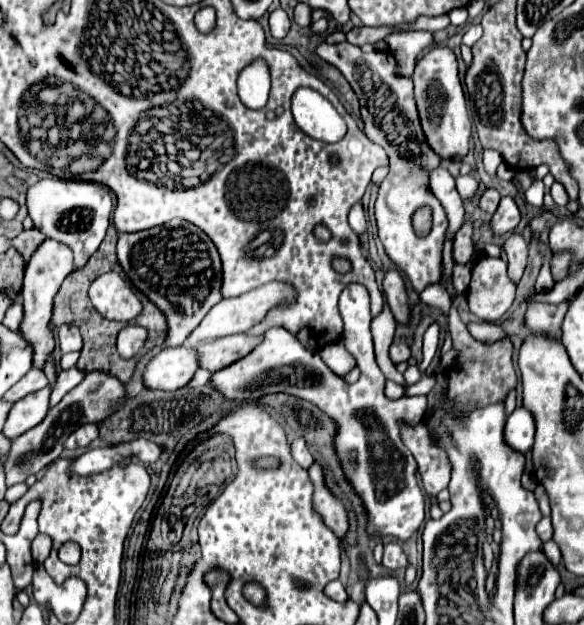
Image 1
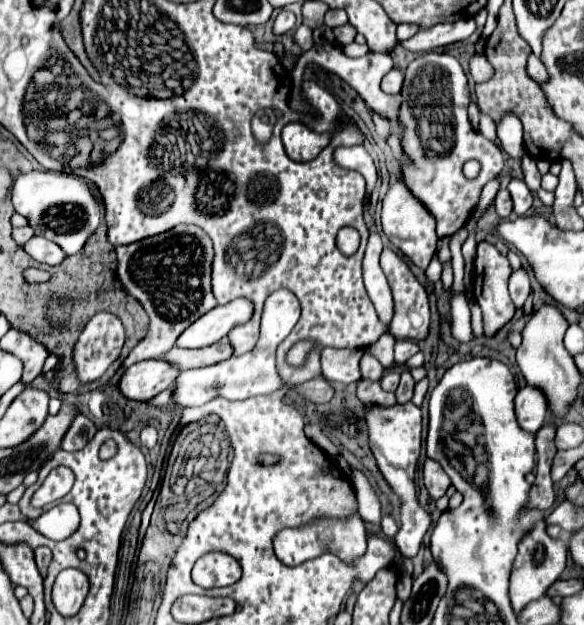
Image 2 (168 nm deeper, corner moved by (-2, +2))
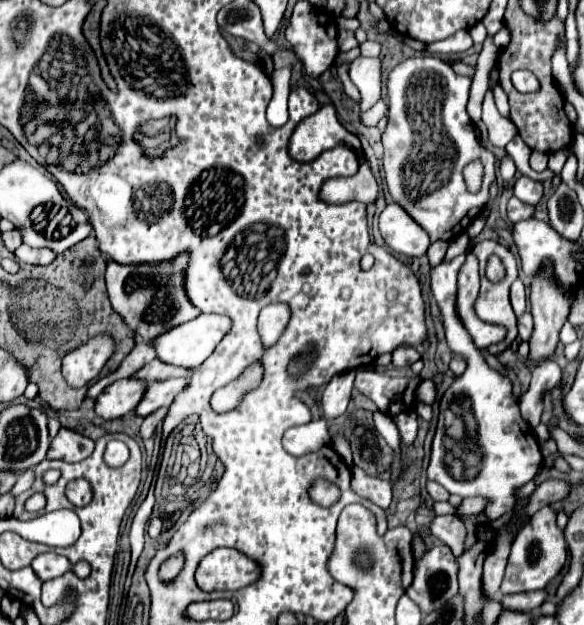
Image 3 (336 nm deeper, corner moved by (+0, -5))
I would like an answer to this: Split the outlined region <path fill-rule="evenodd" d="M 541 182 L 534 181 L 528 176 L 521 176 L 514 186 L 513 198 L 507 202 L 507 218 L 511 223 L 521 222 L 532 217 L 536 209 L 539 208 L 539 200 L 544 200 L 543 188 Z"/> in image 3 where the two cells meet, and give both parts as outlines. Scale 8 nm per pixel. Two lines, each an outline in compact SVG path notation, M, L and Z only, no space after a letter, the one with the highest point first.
M521 176L514 186L513 196L517 197L521 203L528 204L528 206L534 206L539 208L540 204L539 200L544 200L543 188L544 185L541 182L534 181L532 178L528 178L528 176Z
M513 196L513 198L509 198L507 202L507 218L511 220L511 223L516 224L516 222L521 222L532 217L536 209L534 206L521 203L517 197Z

